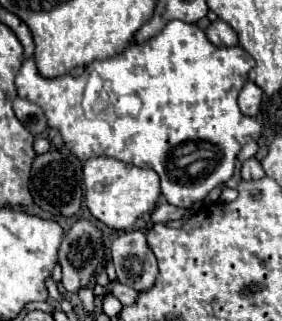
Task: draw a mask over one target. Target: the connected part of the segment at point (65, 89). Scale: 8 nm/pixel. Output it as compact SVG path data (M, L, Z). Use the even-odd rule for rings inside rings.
M172 20L158 36L146 40L144 44L132 44L114 58L90 64L82 76L64 74L58 78L44 78L34 66L34 58L24 60L16 76L18 96L42 106L48 118L48 126L56 128L62 134L66 148L78 160L84 162L94 156L108 156L140 168L152 168L162 180L162 194L170 204L178 208L188 208L192 202L202 202L210 190L214 190L222 182L228 182L234 174L234 164L240 148L248 140L256 140L260 136L260 124L254 118L244 116L238 108L238 94L248 82L248 72L254 68L254 58L240 46L214 46L206 38L204 30L200 30L196 24ZM92 70L98 70L98 74L110 82L110 90L114 94L136 94L142 100L142 108L138 110L136 118L124 114L116 114L110 118L86 116L82 108L82 98L88 74Z

